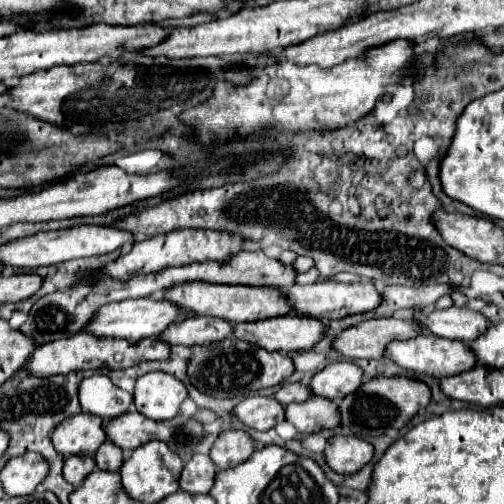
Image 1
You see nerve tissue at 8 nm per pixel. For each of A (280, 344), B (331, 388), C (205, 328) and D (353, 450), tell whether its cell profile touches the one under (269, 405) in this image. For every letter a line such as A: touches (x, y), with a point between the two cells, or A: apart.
A: apart
B: apart
C: apart
D: apart

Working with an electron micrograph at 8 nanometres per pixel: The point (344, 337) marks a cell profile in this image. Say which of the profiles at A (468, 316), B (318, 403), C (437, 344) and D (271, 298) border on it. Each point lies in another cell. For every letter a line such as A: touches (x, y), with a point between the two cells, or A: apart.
A: touches (414, 323)
B: apart
C: touches (399, 339)
D: apart

